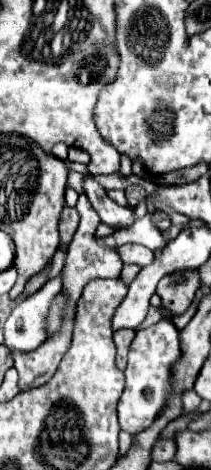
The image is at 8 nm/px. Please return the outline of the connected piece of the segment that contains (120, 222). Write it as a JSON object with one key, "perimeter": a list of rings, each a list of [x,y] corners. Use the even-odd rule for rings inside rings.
{"perimeter":[[[89,176],[85,178],[83,192],[87,194],[91,206],[95,208],[95,212],[99,214],[103,224],[121,230],[121,228],[129,228],[135,222],[135,212],[127,206],[119,206],[117,202],[113,202],[107,196],[107,192],[95,180],[91,180]]]}

